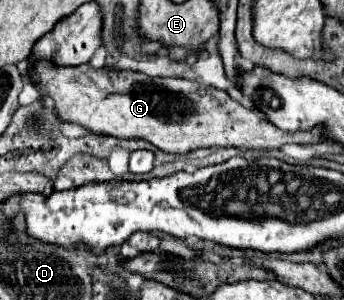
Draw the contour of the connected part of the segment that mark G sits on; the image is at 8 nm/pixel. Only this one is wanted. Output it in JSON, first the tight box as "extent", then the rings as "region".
{"extent":[30,62,326,154],"region":[[[38,62],[30,76],[36,84],[48,88],[58,116],[66,122],[80,124],[98,134],[118,138],[144,138],[164,152],[188,154],[198,148],[234,146],[242,150],[278,150],[284,144],[320,144],[326,142],[324,128],[314,126],[306,132],[284,132],[258,110],[246,108],[232,100],[228,92],[204,86],[186,78],[150,78],[130,70],[94,70],[84,66],[54,66]]]}

